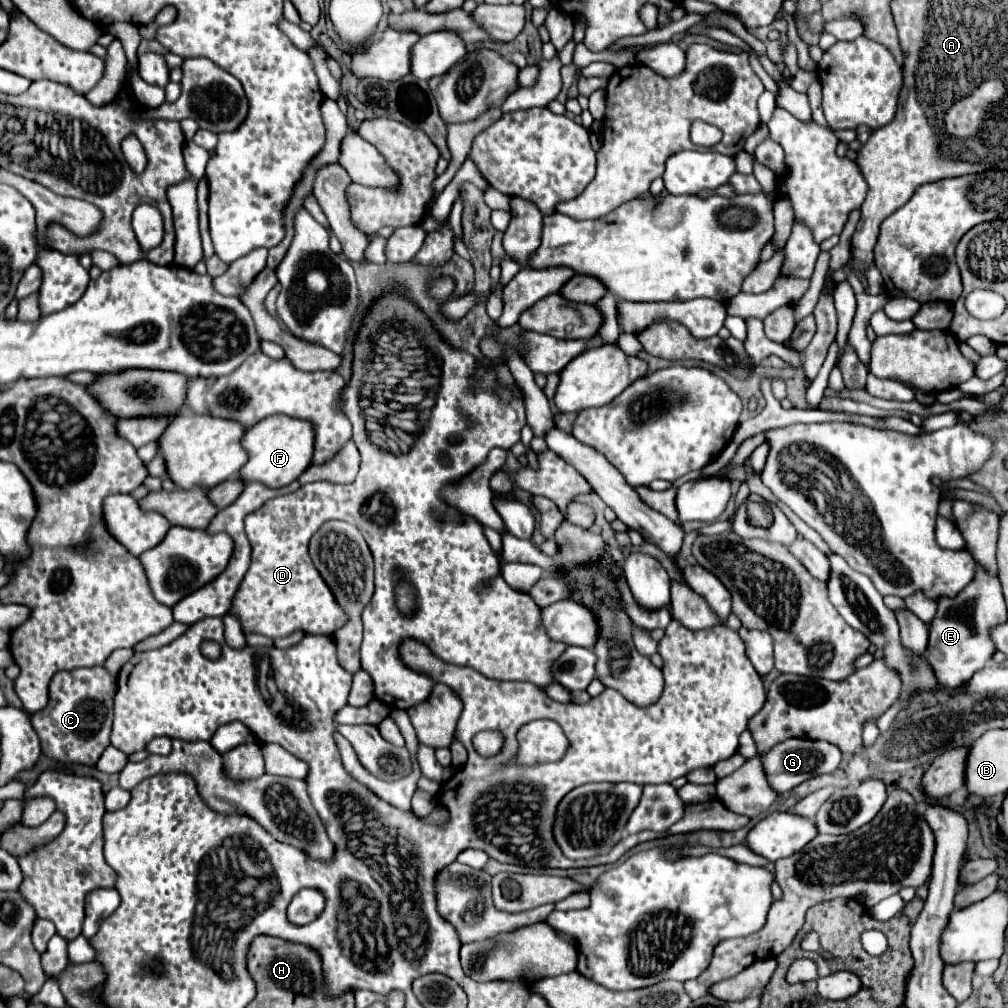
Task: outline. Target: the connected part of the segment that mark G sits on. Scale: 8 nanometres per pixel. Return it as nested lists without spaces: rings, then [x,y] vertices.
[[[786,739],[782,743],[778,743],[770,753],[762,755],[762,765],[766,771],[766,777],[772,785],[772,789],[776,789],[778,793],[790,791],[792,787],[818,777],[818,775],[826,775],[832,773],[842,761],[842,753],[836,745],[828,743],[828,741],[814,741],[814,739]]]

